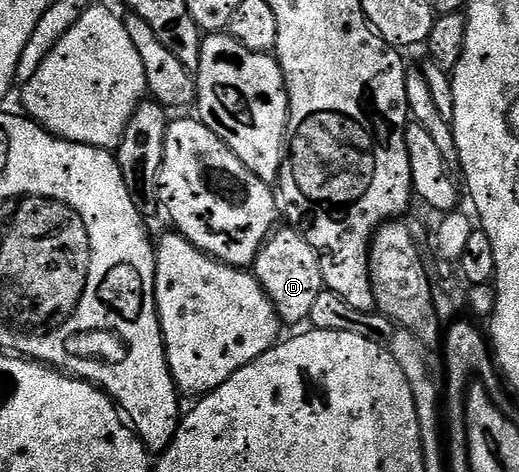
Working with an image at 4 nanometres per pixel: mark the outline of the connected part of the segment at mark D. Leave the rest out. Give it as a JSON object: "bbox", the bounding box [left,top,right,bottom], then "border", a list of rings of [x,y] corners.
{"bbox":[254,227,325,326],"border":[[[291,227],[277,228],[264,242],[256,257],[254,276],[266,291],[274,311],[285,326],[305,324],[310,307],[314,307],[318,295],[325,292],[320,254],[314,251],[314,247],[310,247],[310,243],[306,243],[298,230]]]}

